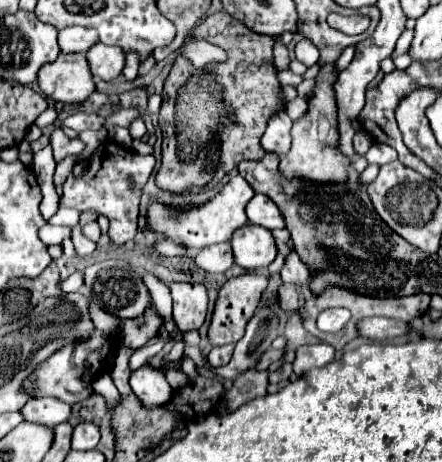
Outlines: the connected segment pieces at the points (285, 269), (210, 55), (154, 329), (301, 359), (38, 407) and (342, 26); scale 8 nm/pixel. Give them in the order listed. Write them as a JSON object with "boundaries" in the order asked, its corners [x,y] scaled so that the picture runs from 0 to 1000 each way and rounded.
{"boundaries":[[[[665,535],[638,574],[633,600],[643,613],[665,613],[665,617],[688,617],[697,608],[697,578],[683,569],[683,561],[674,561]]],[[[421,84],[416,93],[416,119],[434,132],[434,141],[443,149],[462,149],[466,141],[475,136],[489,136],[489,132],[507,132],[511,119],[498,102],[471,93],[471,89],[443,89],[443,84]]],[[[330,673],[321,695],[317,690],[285,690],[281,693],[271,747],[285,747],[299,755],[319,751],[339,738],[344,729],[357,725],[362,703],[367,703],[367,690],[344,673]]],[[[715,742],[715,747],[679,747],[670,755],[670,773],[661,786],[661,799],[670,812],[683,812],[697,799],[710,794],[733,794],[747,781],[756,781],[756,751]]],[[[100,859],[100,864],[81,864],[81,868],[63,868],[50,885],[45,885],[54,911],[68,916],[95,916],[100,924],[122,924],[140,911],[154,911],[158,903],[158,877],[136,868],[136,864],[118,864],[118,859]]],[[[747,28],[747,32],[742,32],[742,54],[756,58],[756,63],[765,63],[765,67],[774,67],[774,71],[783,71],[783,76],[810,76],[810,71],[824,71],[824,67],[833,63],[828,45],[833,45],[833,54],[837,54],[837,37],[814,32],[814,28],[787,32],[787,37],[760,32],[760,28]]]]}

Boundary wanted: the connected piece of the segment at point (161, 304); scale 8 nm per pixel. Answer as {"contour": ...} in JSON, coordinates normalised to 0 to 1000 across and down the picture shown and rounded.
{"contour":[[[339,591],[326,595],[326,613],[330,613],[330,621],[339,630],[344,656],[355,675],[369,690],[391,695],[385,626],[367,608],[357,608],[353,600],[344,600]]]}

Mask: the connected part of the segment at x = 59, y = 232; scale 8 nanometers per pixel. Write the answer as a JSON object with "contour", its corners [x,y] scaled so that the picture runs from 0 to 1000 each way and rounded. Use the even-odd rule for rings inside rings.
{"contour":[[[104,483],[88,496],[86,509],[100,530],[136,530],[149,513],[158,513],[158,496]]]}

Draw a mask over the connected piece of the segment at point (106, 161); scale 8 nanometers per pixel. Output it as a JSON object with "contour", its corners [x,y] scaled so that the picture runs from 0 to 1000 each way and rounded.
{"contour":[[[235,310],[208,331],[199,374],[190,374],[190,383],[158,379],[149,387],[136,448],[167,448],[176,457],[217,452],[249,474],[249,517],[267,530],[285,526],[308,509],[317,422],[330,392],[348,374],[348,361],[348,335],[312,335],[299,323],[290,327],[276,318],[253,318],[253,310]]]}

